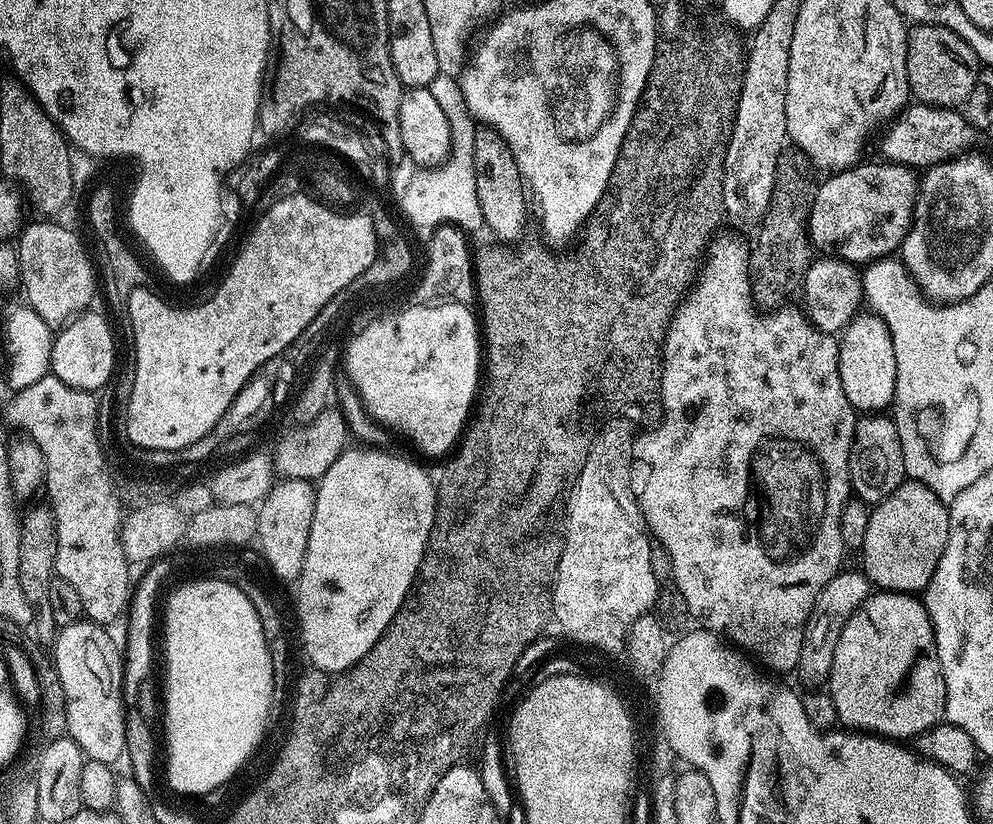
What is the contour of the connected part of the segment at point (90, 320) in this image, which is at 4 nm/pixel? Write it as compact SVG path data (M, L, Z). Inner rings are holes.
M85 311L68 320L55 333L50 372L62 382L66 382L66 386L96 394L107 380L109 383L113 379L117 371L118 341L114 335L113 325L108 325L107 318L92 311Z

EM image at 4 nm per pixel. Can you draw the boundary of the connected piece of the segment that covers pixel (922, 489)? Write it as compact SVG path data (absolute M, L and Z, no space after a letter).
M905 479L904 484L898 486L894 494L890 494L890 498L872 508L870 523L866 525L866 542L862 549L862 571L877 589L885 592L923 593L942 558L942 550L946 550L947 537L948 504L922 482Z

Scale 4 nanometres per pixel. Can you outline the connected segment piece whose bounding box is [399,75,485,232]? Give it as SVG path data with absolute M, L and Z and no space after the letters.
M436 76L429 84L438 106L445 111L450 123L452 149L449 157L436 168L417 169L406 192L399 199L405 216L416 226L431 230L441 224L452 223L461 231L471 232L485 223L478 203L476 167L473 160L474 134L477 123L465 104L459 81L452 76Z

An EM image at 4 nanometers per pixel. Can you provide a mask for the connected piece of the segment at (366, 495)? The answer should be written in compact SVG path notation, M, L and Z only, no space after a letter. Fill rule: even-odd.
M352 446L347 450L340 453L340 456L334 462L334 466L330 466L330 470L326 470L326 474L321 476L318 483L315 485L316 490L316 505L314 506L314 518L312 519L312 525L310 526L310 538L308 539L308 545L306 546L306 554L304 555L304 565L300 571L300 579L294 585L294 591L300 599L295 599L295 607L300 609L300 621L299 625L305 629L305 639L307 639L308 651L312 655L312 659L316 661L316 664L323 665L324 668L342 668L345 664L352 663L352 660L356 660L360 653L364 652L365 649L370 650L372 647L372 641L379 635L381 628L384 628L384 624L388 623L388 617L398 614L398 610L404 607L404 600L408 596L409 592L412 591L416 583L416 575L420 569L420 563L424 557L424 551L428 545L428 536L432 532L434 526L434 518L436 517L436 485L433 477L428 477L418 465L412 460L407 460L404 456L395 456L392 450L381 450L378 448L369 448L367 446Z

